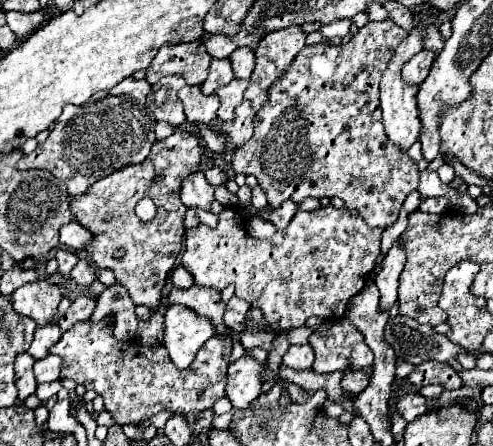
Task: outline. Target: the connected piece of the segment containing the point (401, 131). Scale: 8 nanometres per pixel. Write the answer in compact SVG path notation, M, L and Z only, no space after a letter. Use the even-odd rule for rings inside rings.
M426 17L416 31L410 31L408 39L404 43L400 43L398 51L394 53L392 61L388 63L388 69L384 71L384 77L380 81L380 107L382 107L382 119L384 119L384 129L386 129L386 137L388 141L392 141L394 145L400 147L402 153L408 151L408 147L418 141L420 135L420 119L418 119L418 107L416 107L416 87L404 87L404 81L400 79L400 69L404 65L404 61L408 61L412 55L416 55L418 51L422 51L422 37L420 33L434 23L434 17Z

